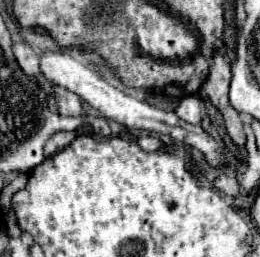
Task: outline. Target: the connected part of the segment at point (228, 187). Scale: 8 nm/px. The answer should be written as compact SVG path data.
M220 175L214 183L210 183L212 187L216 187L216 189L220 189L224 195L230 195L230 197L236 197L238 195L238 191L240 191L240 185L238 185L238 181L236 179L230 179L228 175Z

